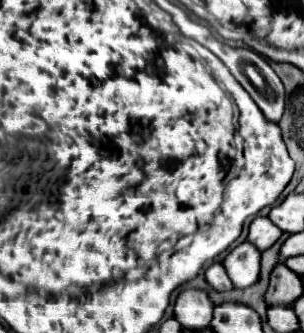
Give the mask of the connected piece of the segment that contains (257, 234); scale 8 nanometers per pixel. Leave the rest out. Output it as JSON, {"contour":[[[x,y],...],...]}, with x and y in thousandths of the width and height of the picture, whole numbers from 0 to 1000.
{"contour":[[[852,649],[826,667],[819,679],[819,727],[832,727],[859,757],[891,745],[918,715],[924,715],[924,691],[878,655],[878,649]]]}

